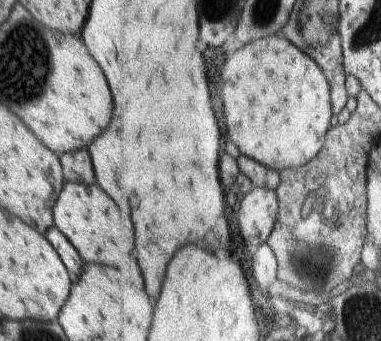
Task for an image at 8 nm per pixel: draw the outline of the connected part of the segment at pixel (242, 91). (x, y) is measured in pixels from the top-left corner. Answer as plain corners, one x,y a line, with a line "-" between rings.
274,35
254,41
236,53
226,69
226,111
232,139
240,149
277,170
299,168
314,161
323,152
330,129
336,125
335,101
332,101
332,83
316,59
308,57
294,41

